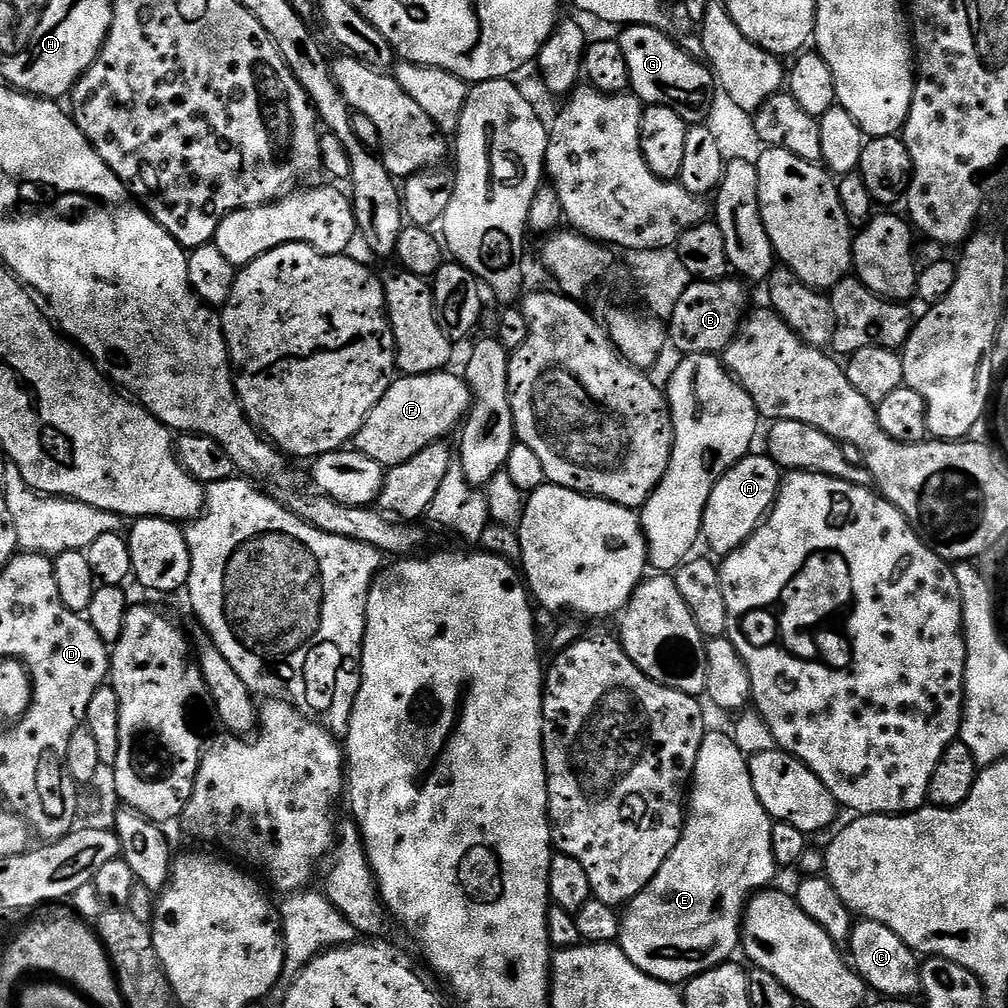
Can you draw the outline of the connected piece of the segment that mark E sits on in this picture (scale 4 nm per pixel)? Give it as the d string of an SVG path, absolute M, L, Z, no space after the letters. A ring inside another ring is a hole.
M707 731L699 746L695 766L678 846L670 850L670 858L662 862L662 870L658 870L644 889L628 901L622 912L618 941L626 958L630 958L638 970L673 986L683 985L698 974L733 959L732 951L741 947L740 926L745 904L753 894L767 889L778 873L774 850L770 850L770 830L774 821L762 802L758 802L754 782L750 782L747 757L738 750L731 735L725 731Z

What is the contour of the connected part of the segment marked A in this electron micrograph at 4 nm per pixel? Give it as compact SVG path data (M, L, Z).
M749 454L726 470L710 490L701 520L702 540L708 543L707 551L717 552L712 554L723 558L741 548L760 527L764 517L772 511L772 503L780 492L781 479L782 469L768 455Z

